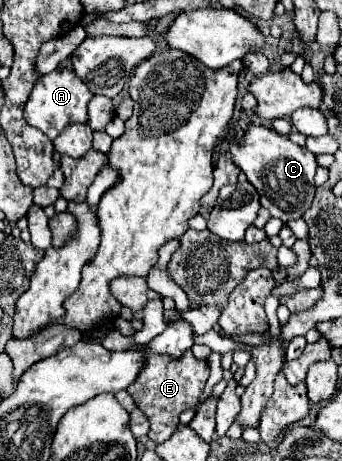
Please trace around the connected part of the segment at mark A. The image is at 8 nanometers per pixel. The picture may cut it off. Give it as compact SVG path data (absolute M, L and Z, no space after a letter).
M70 67L64 71L52 71L44 75L42 81L38 81L38 85L32 89L24 107L24 119L28 125L40 129L48 139L56 139L68 125L88 121L88 103L92 97L94 93Z

